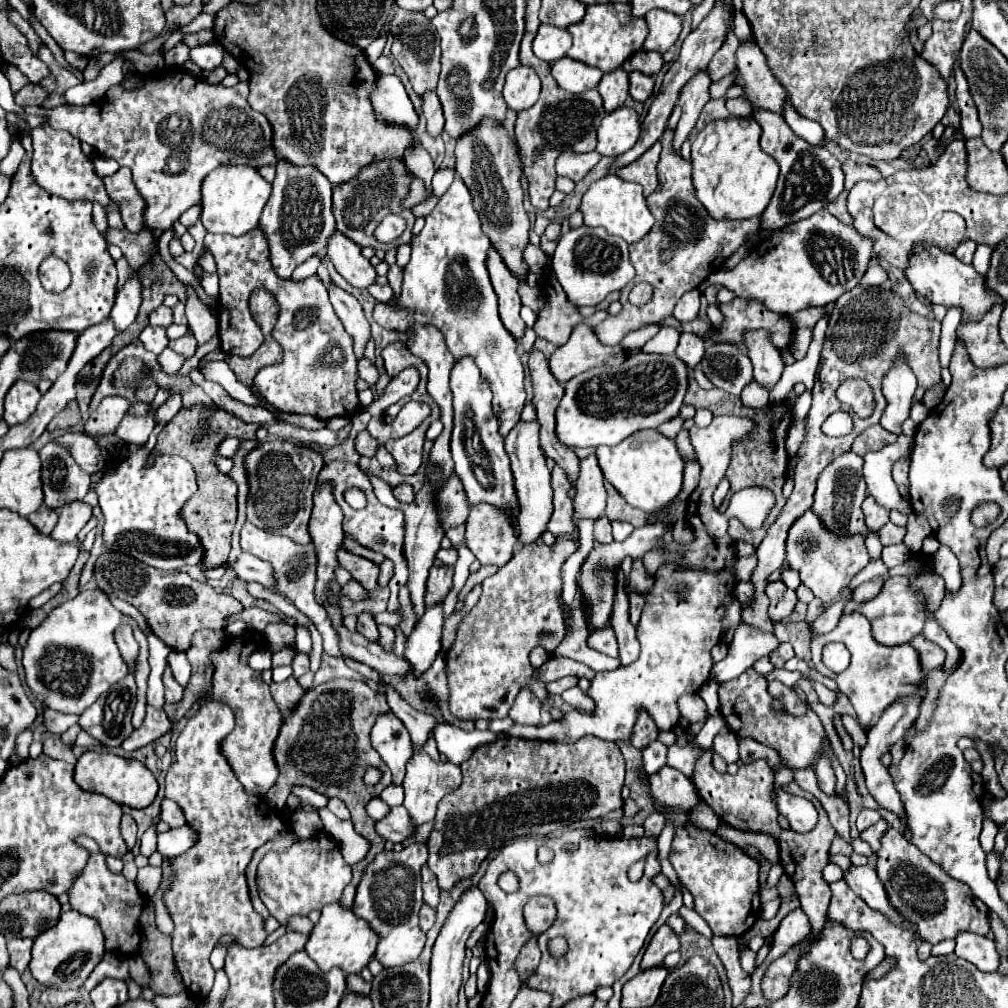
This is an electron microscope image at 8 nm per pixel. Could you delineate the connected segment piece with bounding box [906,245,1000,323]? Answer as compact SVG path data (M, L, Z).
M924 245L920 247L920 251L916 251L916 255L912 255L906 277L912 283L914 291L920 297L926 297L930 303L938 303L948 309L960 307L962 323L982 319L996 303L1000 303L1000 295L988 287L984 275L980 275L972 265L958 261L952 253L944 253L932 245Z

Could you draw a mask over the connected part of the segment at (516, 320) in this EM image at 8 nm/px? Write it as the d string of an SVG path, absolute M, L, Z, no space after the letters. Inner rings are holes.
M490 247L488 251L488 273L494 285L494 291L498 295L498 309L500 309L500 319L504 321L504 327L512 331L516 339L522 337L524 333L524 321L520 319L520 295L518 295L518 283L512 279L512 273L504 265L500 253Z

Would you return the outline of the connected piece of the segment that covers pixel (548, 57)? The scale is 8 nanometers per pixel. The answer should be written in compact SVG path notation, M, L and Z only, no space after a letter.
M540 25L538 35L534 39L534 53L538 59L546 63L554 63L566 57L566 51L572 47L572 37L566 29L558 29L552 25Z

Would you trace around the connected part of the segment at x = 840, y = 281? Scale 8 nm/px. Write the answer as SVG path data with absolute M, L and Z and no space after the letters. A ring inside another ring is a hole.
M820 209L812 217L792 223L782 229L782 233L764 239L758 247L755 247L744 261L740 261L732 271L716 271L706 281L703 281L698 289L703 294L710 285L724 285L732 289L740 299L758 299L768 311L780 313L780 315L792 315L806 307L816 305L828 305L836 301L842 293L854 289L864 275L868 267L868 259L872 259L872 243L868 239L856 235L854 227L848 227L840 223L832 213L826 209Z

